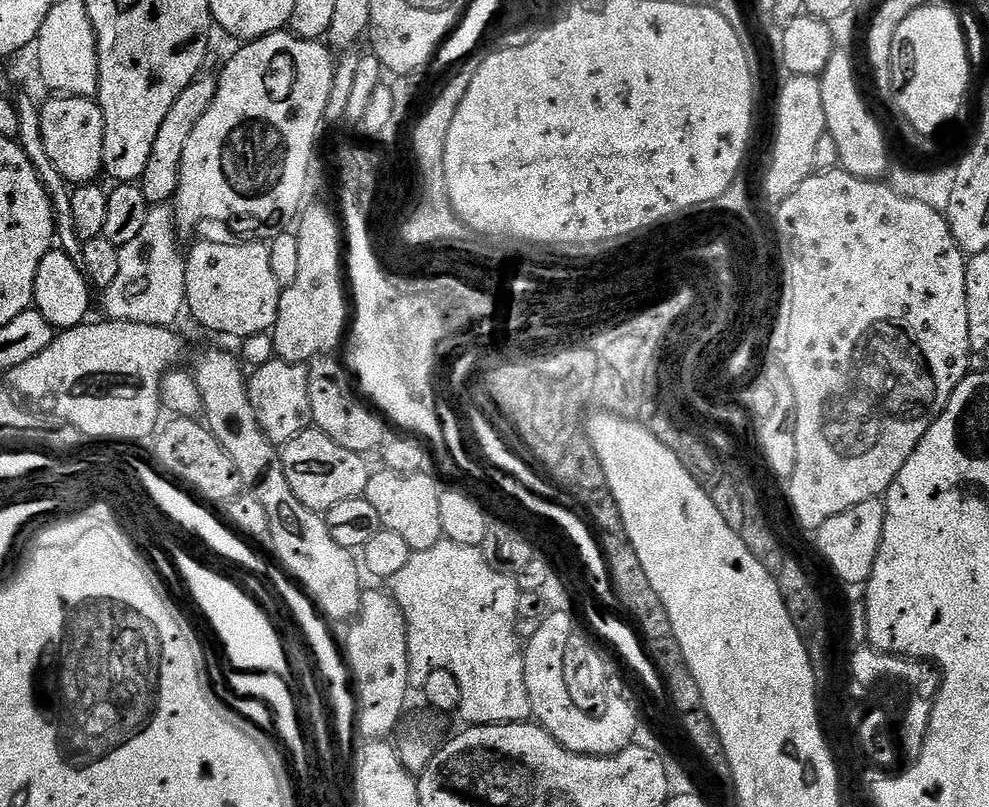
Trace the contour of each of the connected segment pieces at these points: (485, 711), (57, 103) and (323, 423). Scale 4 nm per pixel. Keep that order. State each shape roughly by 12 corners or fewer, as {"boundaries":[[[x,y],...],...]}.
{"boundaries":[[[441,539],[390,579],[408,687],[468,726],[533,719],[517,577]],[[86,96],[42,104],[42,143],[69,185],[101,175],[104,119]],[[332,354],[307,363],[312,424],[375,453],[385,421]]]}

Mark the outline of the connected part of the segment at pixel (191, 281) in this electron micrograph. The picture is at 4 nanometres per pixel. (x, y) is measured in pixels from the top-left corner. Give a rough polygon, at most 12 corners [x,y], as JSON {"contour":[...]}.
{"contour":[[268,244],[187,250],[186,308],[204,328],[271,333],[282,285]]}

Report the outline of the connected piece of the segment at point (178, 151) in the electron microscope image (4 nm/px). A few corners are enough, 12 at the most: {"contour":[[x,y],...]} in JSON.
{"contour":[[201,75],[166,114],[138,181],[146,202],[169,203],[182,150],[216,93]]}

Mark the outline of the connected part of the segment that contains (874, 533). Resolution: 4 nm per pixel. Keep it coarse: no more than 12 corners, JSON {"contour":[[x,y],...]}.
{"contour":[[858,502],[819,528],[820,552],[848,584],[867,585],[884,502]]}

